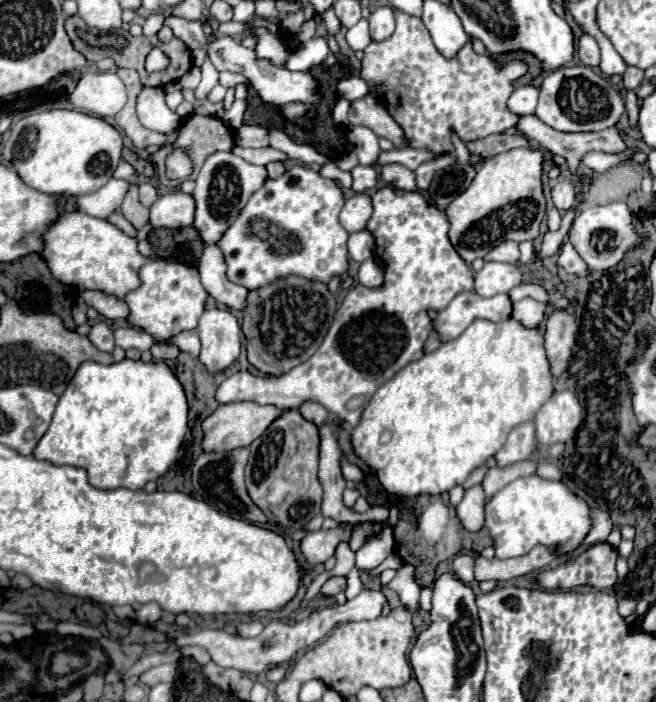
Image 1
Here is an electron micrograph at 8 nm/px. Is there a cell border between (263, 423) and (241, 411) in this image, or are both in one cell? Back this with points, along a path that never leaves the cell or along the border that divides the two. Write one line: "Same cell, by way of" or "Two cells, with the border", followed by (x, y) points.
Same cell, by way of (251, 421)

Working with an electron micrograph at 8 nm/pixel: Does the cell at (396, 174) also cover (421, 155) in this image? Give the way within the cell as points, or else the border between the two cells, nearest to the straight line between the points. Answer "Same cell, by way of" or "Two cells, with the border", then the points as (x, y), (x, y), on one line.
Two cells, with the border (379, 168), (381, 166), (397, 163), (406, 166), (409, 170), (415, 171)

